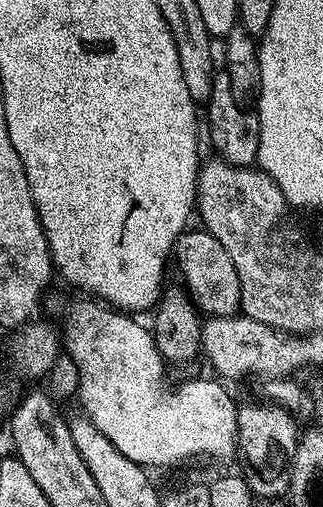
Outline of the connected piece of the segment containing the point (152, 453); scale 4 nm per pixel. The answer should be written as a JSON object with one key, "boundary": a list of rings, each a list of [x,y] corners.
{"boundary":[[[80,298],[84,300],[72,300],[64,308],[64,328],[62,327],[62,348],[63,351],[74,362],[74,366],[78,366],[78,374],[80,375],[80,386],[78,389],[78,397],[80,396],[80,404],[83,415],[90,418],[90,422],[94,422],[94,426],[98,426],[98,430],[102,430],[102,434],[106,434],[106,438],[110,438],[110,442],[114,442],[114,446],[122,454],[126,454],[126,458],[130,458],[130,462],[143,466],[145,469],[152,468],[172,468],[175,464],[180,464],[183,460],[192,460],[195,456],[209,456],[212,460],[228,460],[231,456],[235,457],[238,452],[236,442],[236,414],[238,411],[237,401],[232,401],[232,396],[223,388],[225,385],[219,379],[212,380],[188,380],[185,384],[180,384],[177,388],[171,388],[164,381],[164,368],[166,362],[160,357],[160,351],[156,345],[156,337],[152,335],[147,327],[144,328],[139,324],[135,315],[129,314],[123,310],[117,310],[111,306],[105,306],[103,303],[97,302],[92,298]]]}

